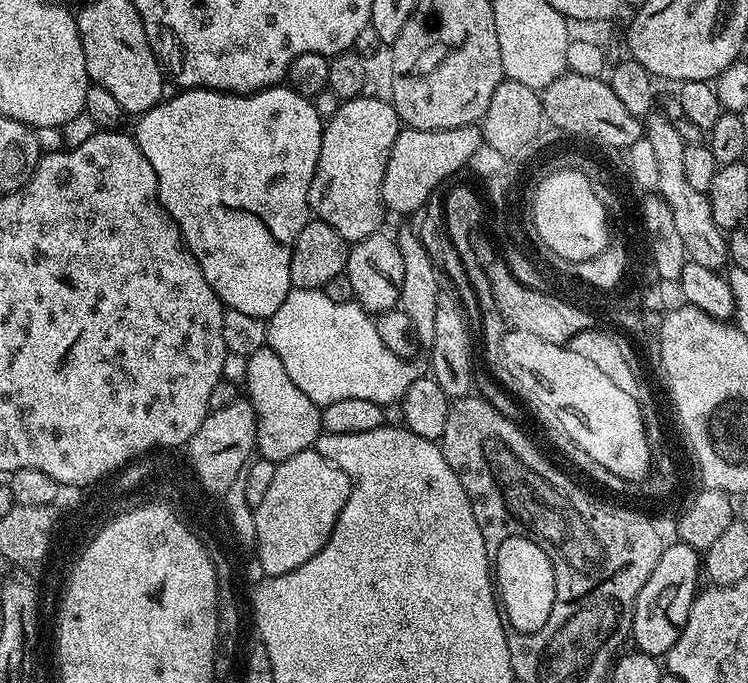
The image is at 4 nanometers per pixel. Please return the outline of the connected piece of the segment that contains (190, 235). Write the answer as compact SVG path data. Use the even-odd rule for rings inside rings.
M287 86L264 88L260 92L247 94L215 92L209 88L189 88L177 91L175 94L177 96L169 95L137 119L140 121L136 124L136 132L134 131L136 145L140 147L142 154L146 154L146 162L154 166L164 209L167 210L176 229L180 231L184 245L192 251L198 266L202 266L202 274L206 282L210 282L210 290L218 294L225 309L242 310L242 314L250 314L254 318L267 321L268 317L273 316L278 310L278 306L282 306L282 302L293 289L290 282L290 254L294 250L294 242L298 242L298 234L302 234L302 226L306 226L310 219L308 195L314 170L318 166L325 121L320 117L315 103L309 97L300 96L293 88Z

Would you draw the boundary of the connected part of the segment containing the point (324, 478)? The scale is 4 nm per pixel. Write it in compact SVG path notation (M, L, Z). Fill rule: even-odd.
M314 448L281 461L254 508L256 559L265 577L297 569L325 545L342 506L349 500L351 480L342 469L322 458Z

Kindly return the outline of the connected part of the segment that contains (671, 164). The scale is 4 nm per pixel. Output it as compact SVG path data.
M653 110L646 117L647 151L658 157L658 166L654 176L660 183L658 194L663 197L666 206L670 206L670 214L674 214L674 227L682 238L688 251L688 259L699 262L707 268L723 269L729 263L728 239L719 226L714 223L714 214L710 214L710 202L707 192L694 190L686 178L686 170L682 167L684 140L674 128L667 111Z

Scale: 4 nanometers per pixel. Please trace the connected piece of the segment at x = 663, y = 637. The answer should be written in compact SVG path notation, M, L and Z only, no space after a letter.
M679 542L669 543L662 558L658 558L658 566L654 566L650 578L646 578L646 586L638 590L638 598L634 602L630 640L636 643L633 644L635 651L657 658L667 657L674 642L678 642L680 631L686 626L690 606L698 595L696 583L699 580L702 580L701 553Z

